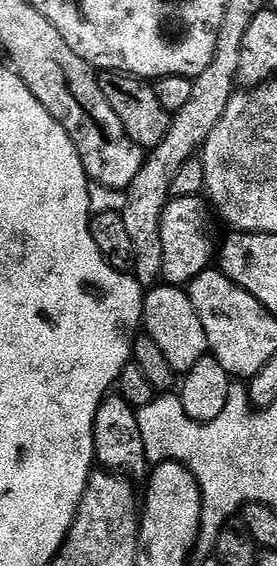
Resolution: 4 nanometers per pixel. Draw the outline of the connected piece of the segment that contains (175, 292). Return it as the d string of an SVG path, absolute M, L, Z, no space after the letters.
M157 284L146 293L143 326L148 337L153 338L159 348L163 348L163 356L174 371L188 372L200 358L210 353L209 337L203 328L201 314L189 298L188 289L180 285Z

